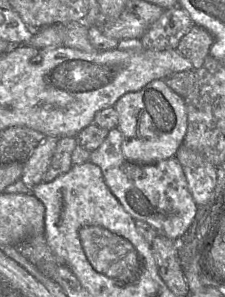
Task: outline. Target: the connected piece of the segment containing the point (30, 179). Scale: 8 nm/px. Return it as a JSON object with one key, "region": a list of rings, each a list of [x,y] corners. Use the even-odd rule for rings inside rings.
{"region":[[[47,136],[24,162],[21,179],[30,190],[43,181],[58,140],[58,137]]]}

